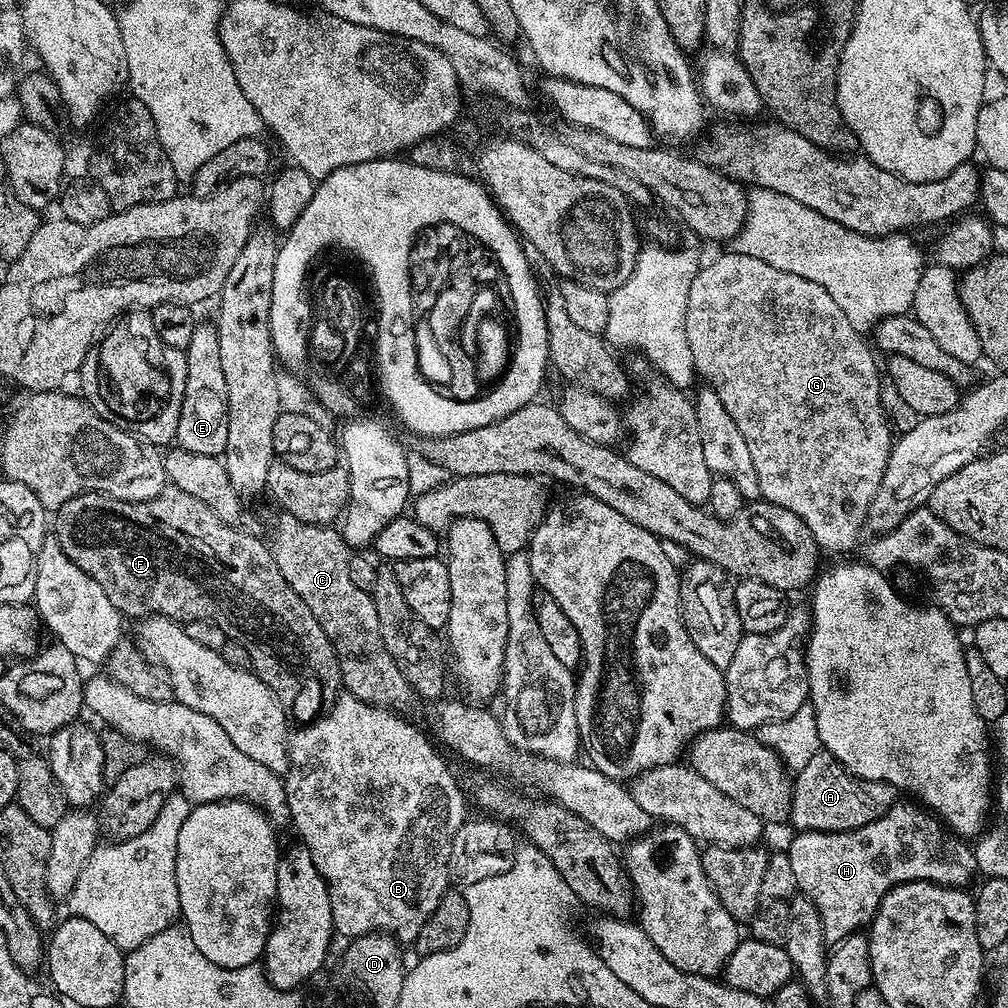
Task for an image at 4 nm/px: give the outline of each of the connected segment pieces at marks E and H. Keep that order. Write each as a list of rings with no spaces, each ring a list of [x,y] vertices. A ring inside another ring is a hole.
[[[197,323],[194,338],[184,352],[186,358],[186,390],[182,410],[178,414],[175,443],[190,450],[190,454],[210,454],[223,457],[228,425],[226,378],[222,375],[222,354],[218,354],[218,330],[215,323]]]
[[[897,802],[892,805],[890,810],[886,810],[886,814],[882,814],[874,822],[870,822],[866,826],[858,826],[854,830],[846,830],[845,832],[796,832],[793,840],[786,845],[786,851],[789,856],[791,873],[794,874],[794,882],[798,889],[799,895],[805,900],[809,900],[818,910],[818,914],[822,918],[822,930],[824,931],[825,941],[829,945],[837,944],[842,938],[846,938],[852,932],[859,932],[867,929],[872,923],[872,919],[876,917],[878,906],[882,902],[882,898],[891,888],[906,882],[914,882],[915,880],[925,880],[926,882],[934,882],[935,884],[945,884],[951,888],[964,888],[972,880],[972,875],[977,875],[976,854],[971,847],[968,848],[961,837],[953,834],[931,811],[925,810],[919,803],[903,804]]]

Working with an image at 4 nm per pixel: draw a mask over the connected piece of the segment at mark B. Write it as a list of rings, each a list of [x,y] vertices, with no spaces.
[[[341,691],[340,697],[336,701],[331,701],[330,707],[323,714],[316,717],[310,724],[297,727],[295,731],[288,737],[288,743],[286,745],[288,750],[288,770],[283,777],[284,789],[286,790],[286,798],[288,799],[288,805],[290,806],[290,814],[292,815],[290,824],[291,827],[296,827],[296,832],[301,836],[303,847],[307,848],[310,858],[313,859],[314,866],[317,867],[318,874],[325,880],[325,884],[329,890],[330,908],[333,910],[333,926],[335,928],[335,935],[337,937],[344,936],[343,938],[355,938],[357,936],[365,936],[371,932],[384,932],[388,936],[393,936],[401,945],[411,945],[418,938],[418,930],[422,930],[422,922],[426,922],[426,918],[430,918],[430,914],[434,914],[434,906],[438,906],[438,902],[444,893],[449,891],[450,885],[448,882],[448,855],[450,854],[450,842],[454,842],[454,834],[458,834],[458,826],[462,826],[466,819],[466,813],[464,813],[464,800],[466,804],[466,796],[460,793],[460,788],[456,785],[456,780],[452,777],[452,772],[448,769],[448,764],[439,756],[438,753],[432,749],[433,741],[423,736],[418,729],[412,724],[407,724],[404,721],[403,715],[397,714],[386,708],[376,708],[372,704],[362,702],[358,698],[354,698],[349,692]]]

